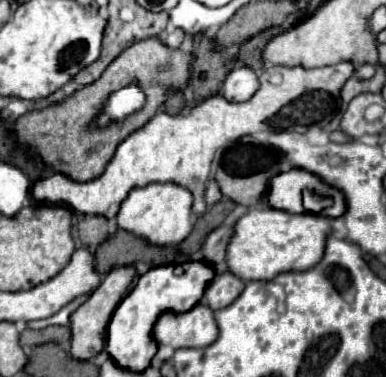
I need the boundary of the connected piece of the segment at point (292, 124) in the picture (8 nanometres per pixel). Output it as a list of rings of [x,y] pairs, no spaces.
[[[337,63],[321,69],[303,69],[303,67],[275,67],[283,77],[279,85],[271,85],[261,75],[261,87],[253,99],[245,103],[231,103],[220,94],[211,95],[179,115],[169,115],[159,111],[145,127],[129,135],[115,151],[115,157],[107,165],[105,173],[93,181],[77,183],[65,175],[51,175],[33,185],[33,197],[37,201],[65,201],[75,211],[85,215],[103,215],[107,219],[115,217],[119,205],[135,187],[145,187],[149,183],[177,183],[189,189],[195,197],[193,211],[205,213],[205,181],[209,177],[209,167],[215,157],[215,151],[229,141],[239,137],[263,131],[263,129],[295,129],[333,119],[339,101],[341,87],[353,75],[353,63]]]

